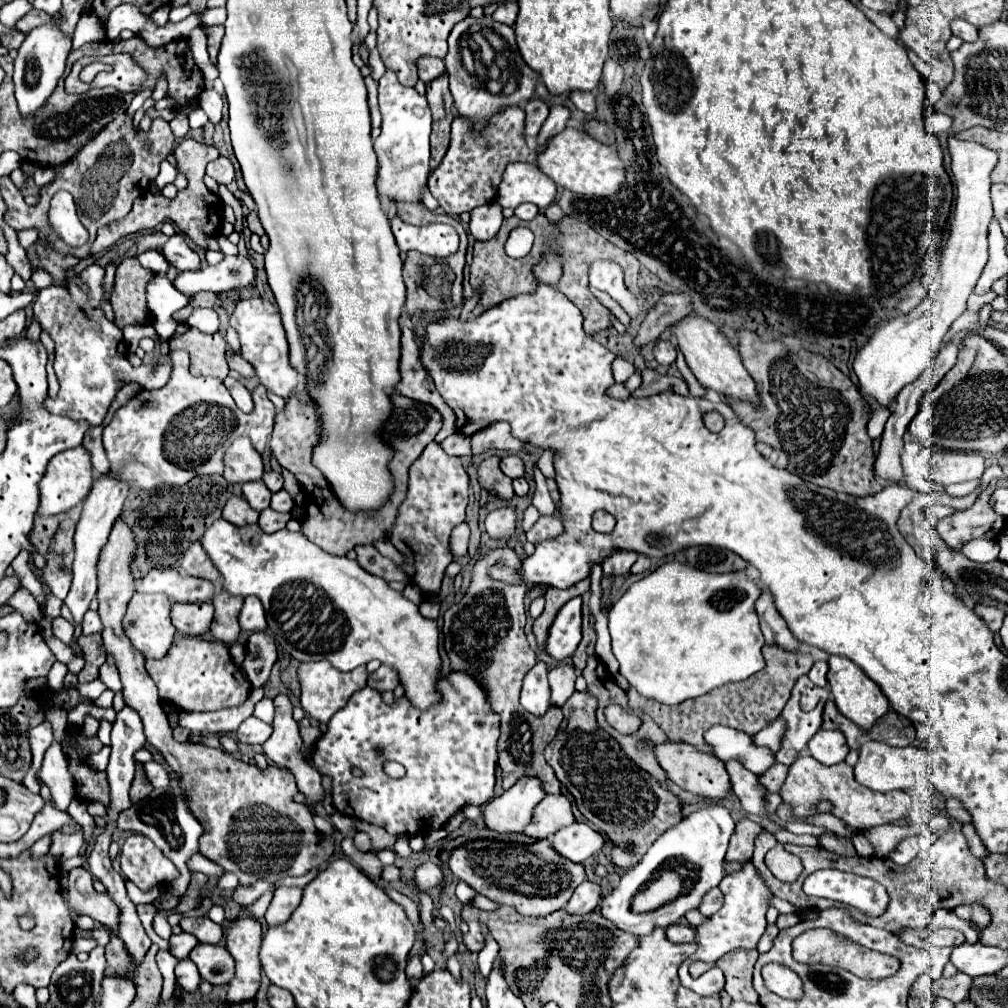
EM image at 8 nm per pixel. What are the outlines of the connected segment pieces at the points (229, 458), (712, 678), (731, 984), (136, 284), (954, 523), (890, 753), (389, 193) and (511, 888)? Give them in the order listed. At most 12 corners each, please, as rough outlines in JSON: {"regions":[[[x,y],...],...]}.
{"regions":[[[248,437],[236,439],[224,457],[228,483],[260,481],[262,457]],[[664,563],[608,611],[664,705],[764,667],[744,571]],[[736,949],[718,961],[730,997],[758,1003],[752,967],[758,949]],[[138,257],[118,265],[110,303],[114,323],[152,321],[146,287],[152,271]],[[988,495],[970,509],[936,523],[948,547],[960,551],[970,539],[996,535],[1006,519]],[[866,739],[854,767],[872,791],[910,789],[928,769],[920,747]],[[392,71],[378,81],[378,195],[422,203],[432,113]],[[472,839],[448,869],[520,915],[570,901],[586,867],[550,841]]]}

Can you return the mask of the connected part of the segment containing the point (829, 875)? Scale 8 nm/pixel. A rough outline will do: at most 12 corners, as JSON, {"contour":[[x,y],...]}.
{"contour":[[838,869],[812,873],[804,893],[880,915],[880,883]]}

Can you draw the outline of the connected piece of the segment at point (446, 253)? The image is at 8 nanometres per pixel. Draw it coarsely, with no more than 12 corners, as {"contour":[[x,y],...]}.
{"contour":[[390,223],[404,253],[416,249],[434,259],[454,255],[458,233],[450,225]]}

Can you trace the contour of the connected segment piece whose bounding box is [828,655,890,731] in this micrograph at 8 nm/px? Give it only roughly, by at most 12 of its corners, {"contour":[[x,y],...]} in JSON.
{"contour":[[828,659],[838,711],[864,731],[890,703],[850,659]]}

